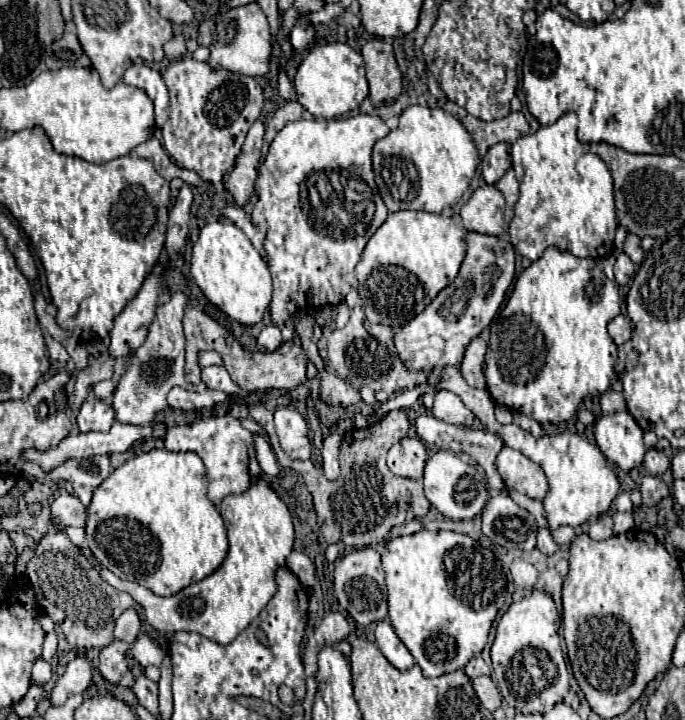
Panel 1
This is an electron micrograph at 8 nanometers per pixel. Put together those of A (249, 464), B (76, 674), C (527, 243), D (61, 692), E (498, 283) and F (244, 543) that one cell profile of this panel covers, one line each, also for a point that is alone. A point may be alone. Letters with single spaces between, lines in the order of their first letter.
A
B D
C
E
F

